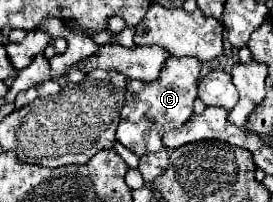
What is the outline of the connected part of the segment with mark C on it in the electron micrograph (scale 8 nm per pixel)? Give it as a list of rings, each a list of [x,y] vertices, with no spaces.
[[[171,57],[153,83],[129,79],[125,91],[125,107],[121,109],[121,123],[117,127],[117,141],[135,155],[155,153],[163,149],[161,137],[173,127],[181,127],[193,115],[193,101],[197,97],[197,79],[201,61],[193,57]]]

